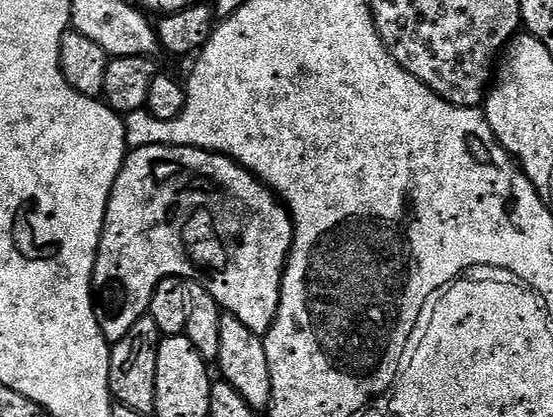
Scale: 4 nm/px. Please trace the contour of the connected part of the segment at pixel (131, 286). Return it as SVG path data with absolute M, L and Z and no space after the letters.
M136 147L123 160L121 173L117 173L117 181L109 193L109 205L103 222L101 241L95 258L95 268L91 278L91 305L95 308L97 325L101 325L103 336L108 343L114 345L133 329L133 325L141 316L148 314L151 309L151 298L157 285L163 279L178 277L184 281L199 283L219 302L220 308L226 314L237 317L244 325L249 325L253 333L266 336L268 329L273 325L279 308L281 285L283 284L283 270L287 268L287 258L293 245L295 227L291 224L291 215L287 208L279 202L270 187L260 183L259 178L252 171L245 170L233 159L221 155L217 151L203 151L200 147Z

